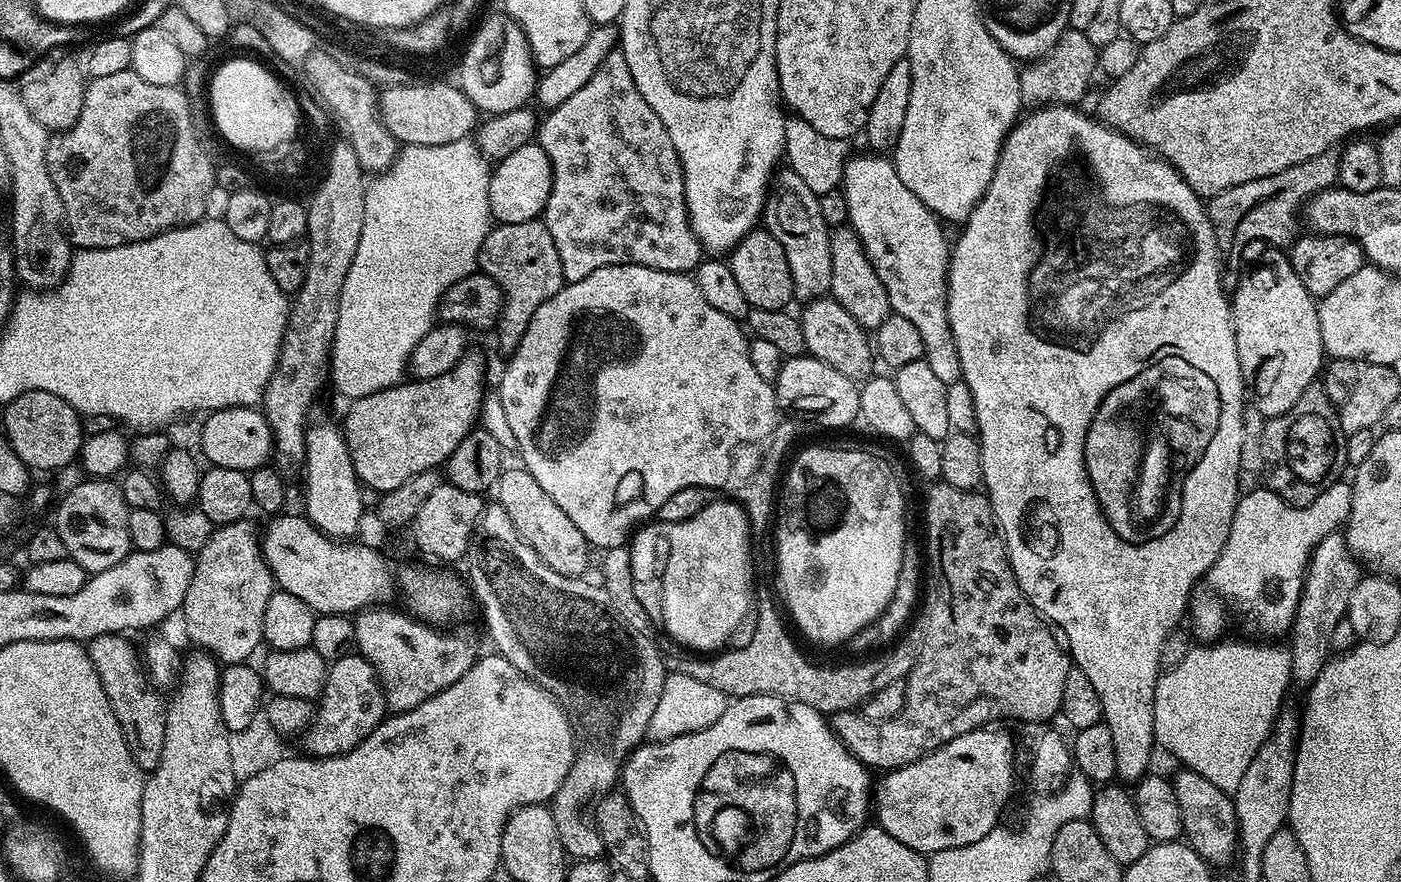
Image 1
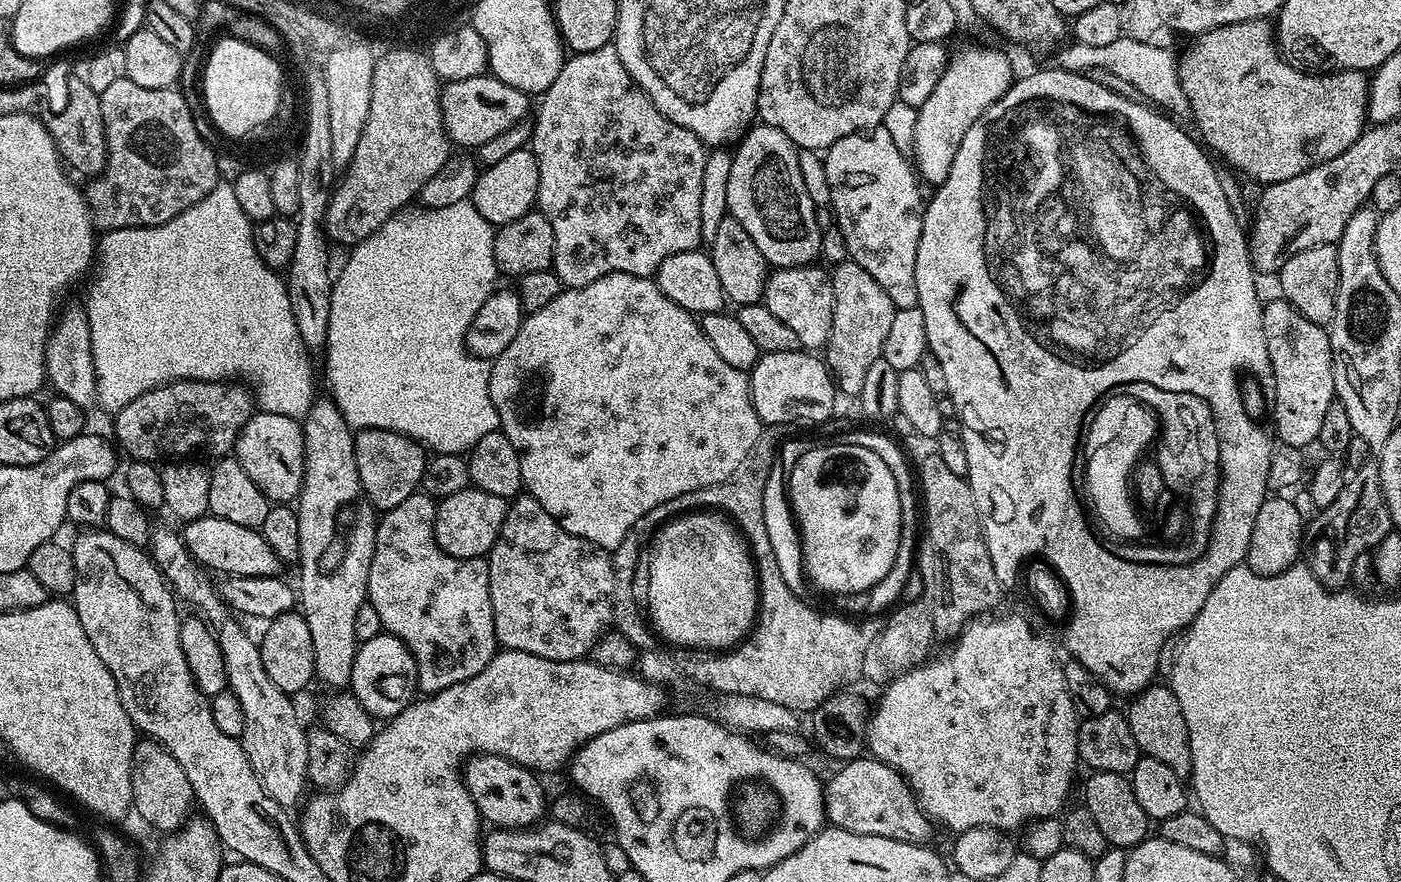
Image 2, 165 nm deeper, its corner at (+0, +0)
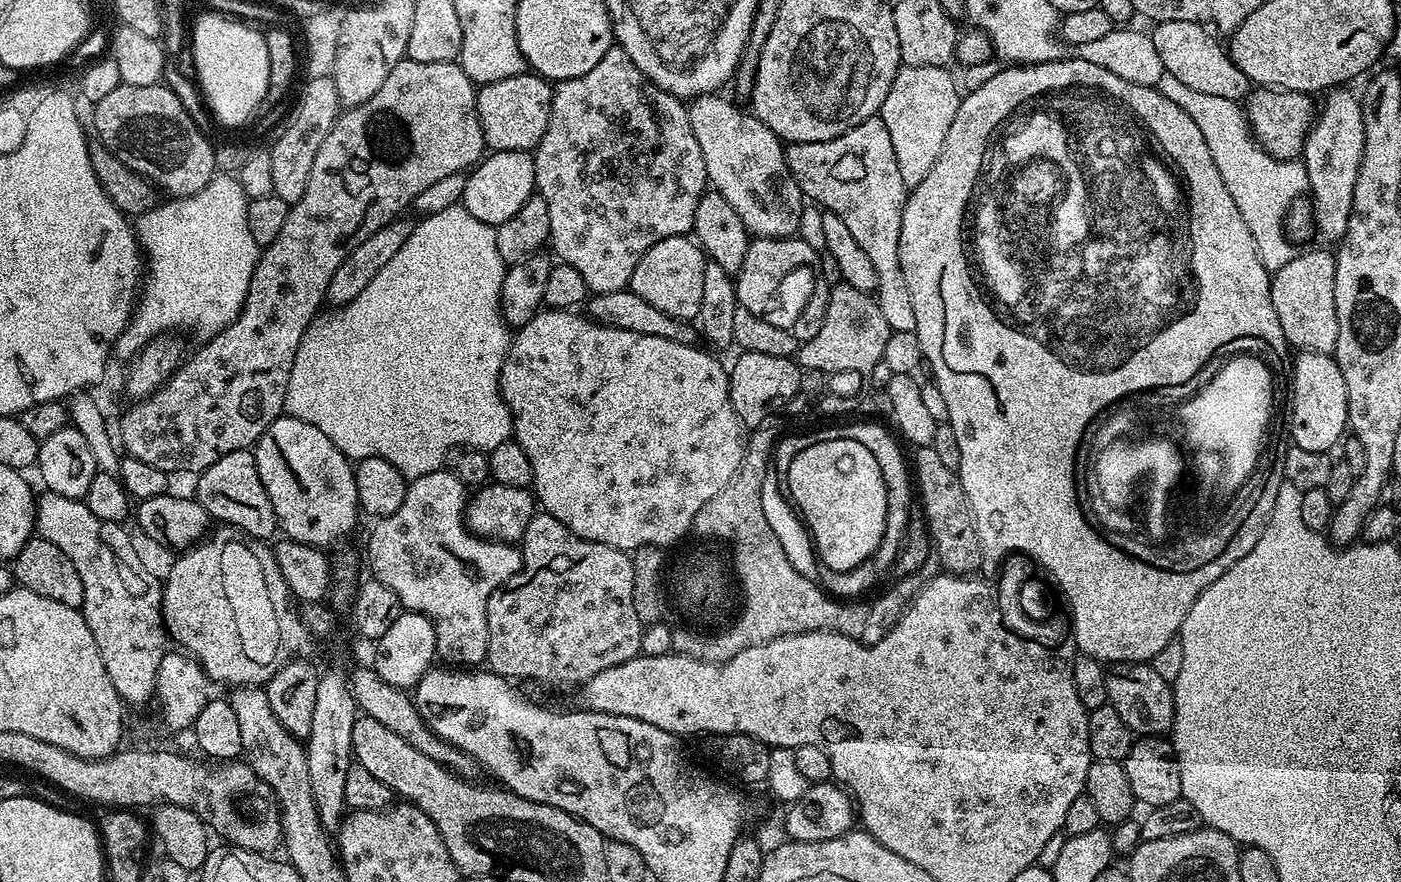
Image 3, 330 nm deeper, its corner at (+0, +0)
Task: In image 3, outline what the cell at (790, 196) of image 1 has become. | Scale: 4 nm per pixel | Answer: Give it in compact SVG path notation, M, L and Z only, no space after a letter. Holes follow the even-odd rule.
M709 94L695 97L687 105L694 138L698 138L698 146L702 146L708 183L722 194L722 198L726 198L726 202L730 202L730 206L734 206L738 218L742 218L746 230L753 237L796 236L800 231L800 219L806 206L806 197L796 179L790 174L784 157L785 145L780 137L774 134L774 130L770 130L770 126L766 126L757 116L752 115L751 111L739 112L735 108L737 105L729 100L723 100L720 94Z

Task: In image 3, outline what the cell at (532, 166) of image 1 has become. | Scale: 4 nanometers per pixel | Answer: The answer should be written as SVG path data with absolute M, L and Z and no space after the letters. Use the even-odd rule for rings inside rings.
M492 152L485 155L467 173L464 182L463 205L478 222L486 222L493 226L499 226L506 222L506 218L514 218L526 202L536 192L536 179L534 178L533 153L526 152Z

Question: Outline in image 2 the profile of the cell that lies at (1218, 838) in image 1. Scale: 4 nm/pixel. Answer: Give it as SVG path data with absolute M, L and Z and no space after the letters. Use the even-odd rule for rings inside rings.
M1164 682L1153 683L1131 697L1132 705L1126 708L1130 734L1134 734L1134 742L1138 742L1143 755L1166 762L1174 774L1188 778L1192 774L1192 755L1186 718L1182 718L1182 706L1178 706L1178 698L1174 698L1171 687L1160 683Z

